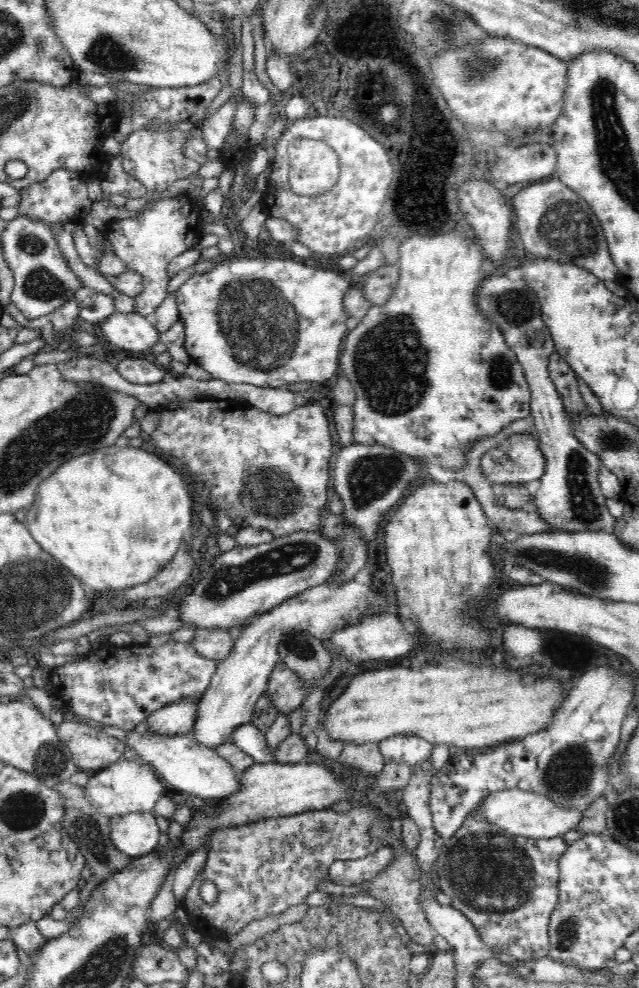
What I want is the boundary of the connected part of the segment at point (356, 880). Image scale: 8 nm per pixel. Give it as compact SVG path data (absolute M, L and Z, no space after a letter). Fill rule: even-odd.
M384 843L376 852L358 860L336 860L330 866L329 878L332 883L352 886L374 880L388 864L396 860L392 845Z

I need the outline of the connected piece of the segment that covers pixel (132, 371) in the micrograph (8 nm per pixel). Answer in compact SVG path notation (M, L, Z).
M127 356L118 362L116 370L131 384L152 385L163 382L168 373L168 369L157 363L149 362L146 359Z

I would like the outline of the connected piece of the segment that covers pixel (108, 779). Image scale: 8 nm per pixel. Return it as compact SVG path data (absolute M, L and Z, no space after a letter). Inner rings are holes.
M125 757L97 771L89 778L84 790L98 812L109 817L131 812L152 812L158 799L166 794L156 771L152 770L146 761L130 760Z

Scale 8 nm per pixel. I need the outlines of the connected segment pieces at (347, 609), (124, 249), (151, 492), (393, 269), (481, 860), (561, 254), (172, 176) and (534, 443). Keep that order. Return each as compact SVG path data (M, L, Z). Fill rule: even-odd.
M326 510L320 511L318 534L335 540L341 546L339 563L334 576L323 585L307 588L276 605L272 610L246 622L234 638L234 646L229 655L217 664L210 687L198 700L198 710L192 737L205 747L215 749L229 741L232 731L241 724L251 722L254 706L265 692L270 676L278 662L278 646L282 636L289 631L306 631L324 642L340 631L354 624L362 615L381 613L389 598L371 588L359 584L354 576L364 568L368 553L367 545L361 539L358 527L348 523L342 514L335 515Z
M183 194L177 197L165 198L165 200L150 201L140 211L136 217L106 221L104 235L114 247L113 253L124 262L125 270L135 270L135 272L142 276L144 288L140 294L137 294L137 297L133 298L135 312L145 317L151 317L156 308L158 308L158 305L167 297L166 287L170 281L166 272L168 264L176 256L180 256L186 250L190 250L195 241L203 235L202 218L200 215L202 208L198 206L198 201L191 197L191 195Z
M110 446L110 448L102 448L98 452L92 452L92 454L84 454L84 456L78 456L78 458L72 458L68 462L64 462L48 480L44 480L40 484L40 488L36 491L34 504L31 504L26 509L26 524L28 525L28 531L32 532L34 540L48 552L52 554L62 566L66 566L66 570L72 572L74 576L86 582L88 586L102 592L103 590L124 590L136 586L136 584L144 584L148 580L152 580L172 558L174 554L178 552L178 548L182 546L182 540L188 540L188 537L184 538L184 532L186 534L191 533L192 516L193 511L197 510L197 502L195 497L195 491L190 494L188 486L182 474L176 472L166 460L162 460L156 456L156 454L150 454L146 450L142 450L139 446L132 448L132 446L126 448L119 448L118 446Z
M388 264L367 275L362 290L371 305L382 305L394 292L399 281L399 265Z
M478 810L473 811L462 824L454 836L443 842L443 847L439 850L438 861L435 865L435 872L438 874L440 880L440 890L444 895L450 896L451 906L456 908L461 914L466 916L468 921L472 922L474 929L480 933L480 939L494 951L496 954L508 954L513 956L516 960L538 960L548 956L550 953L549 942L549 924L552 912L556 908L559 898L559 880L560 880L560 855L569 847L566 844L563 836L556 836L549 839L532 838L525 836L514 836L497 826L494 826L488 820L485 820Z
M555 177L546 182L534 182L512 198L516 210L514 228L520 235L526 252L560 263L574 263L590 271L600 280L619 280L602 225L589 209L588 203Z
M144 129L129 134L121 144L121 154L126 172L138 179L146 191L162 193L179 178L196 174L201 164L188 158L183 148L190 132L186 131L145 131Z
M532 433L512 434L493 450L488 450L480 462L480 468L485 473L488 482L498 487L500 484L526 484L532 480L539 480L545 473L546 459L538 445L538 439Z

